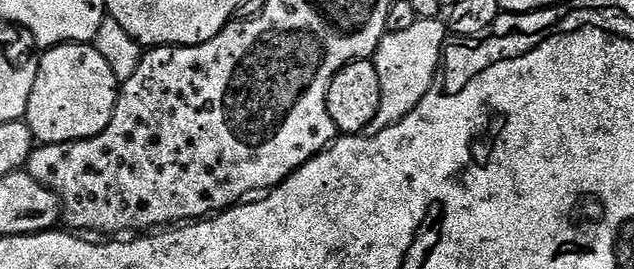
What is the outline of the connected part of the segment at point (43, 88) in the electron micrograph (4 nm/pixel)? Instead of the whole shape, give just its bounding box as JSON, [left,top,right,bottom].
[23,43,119,144]

